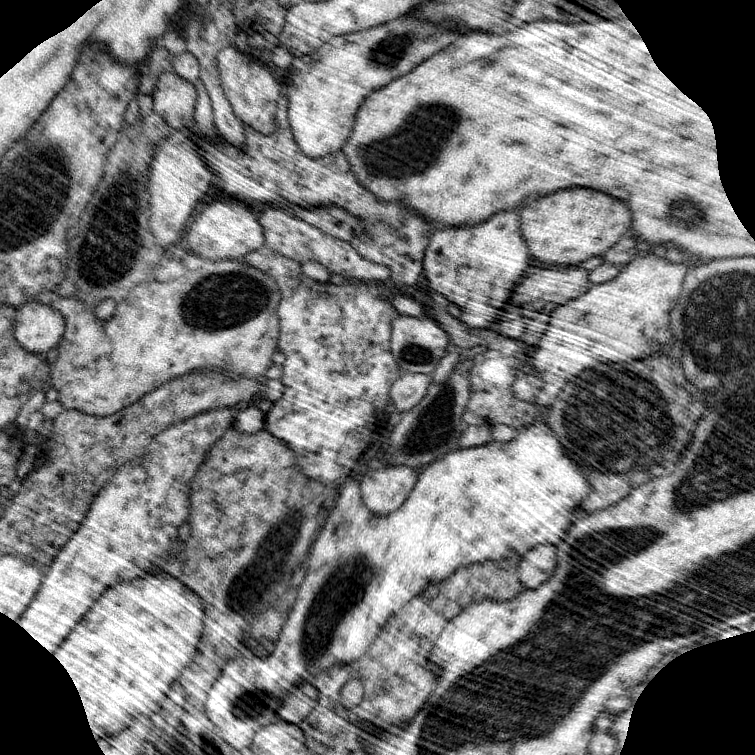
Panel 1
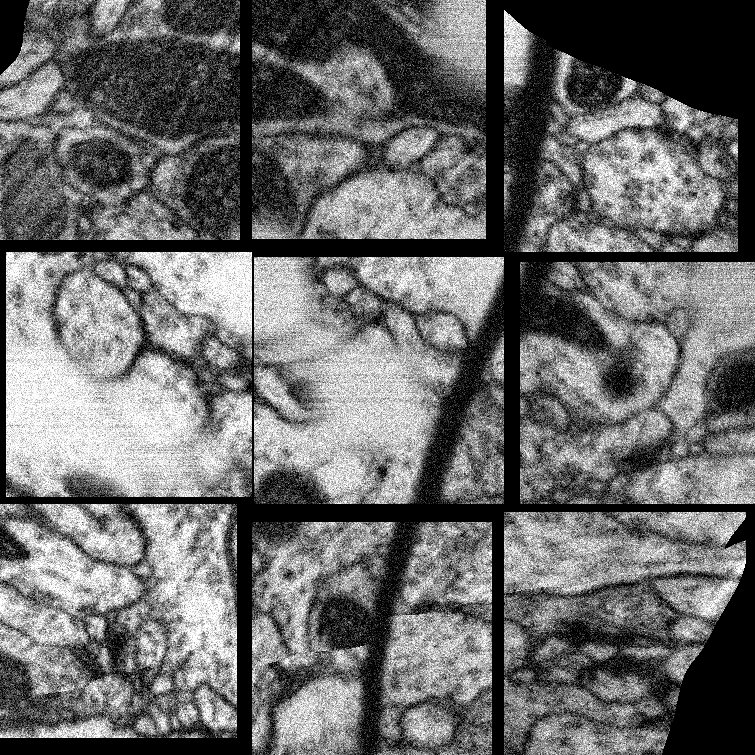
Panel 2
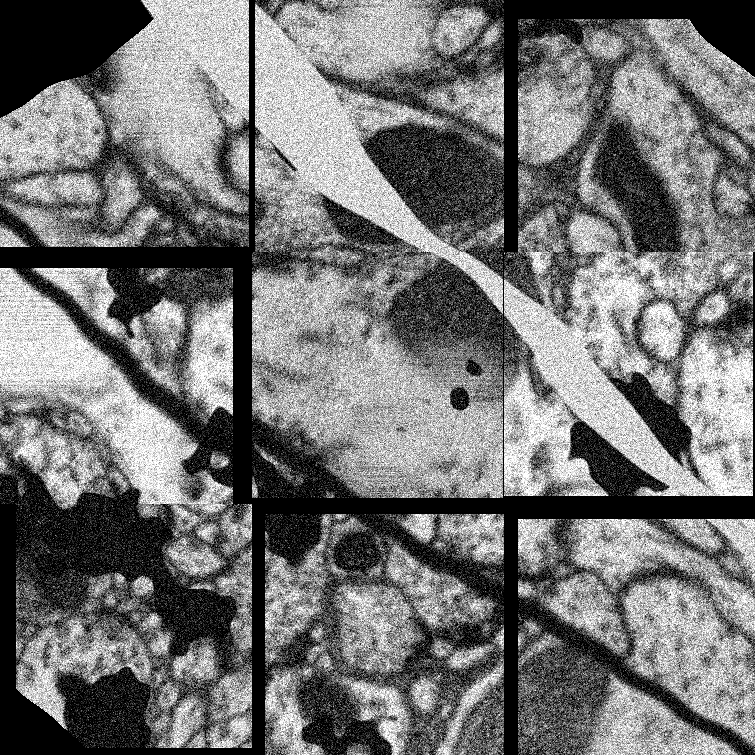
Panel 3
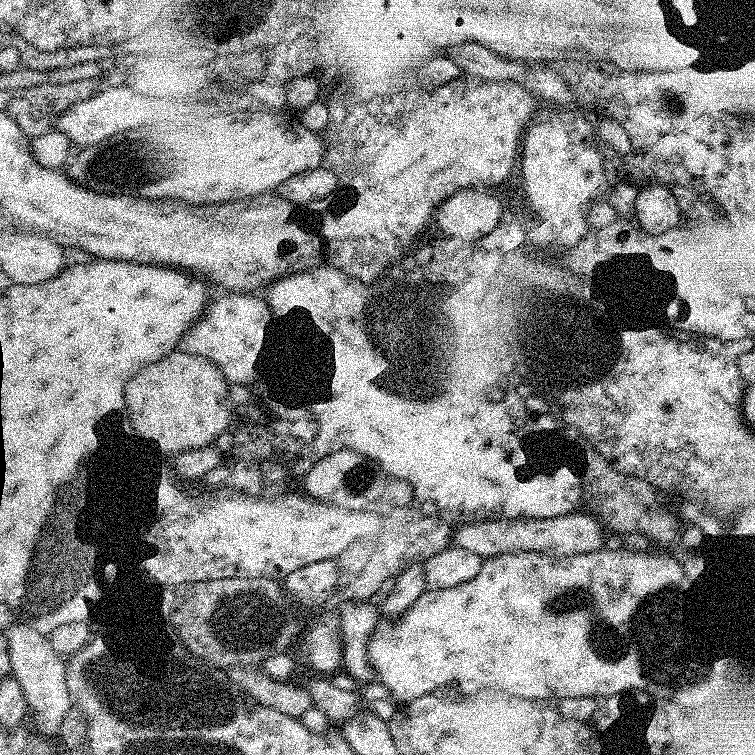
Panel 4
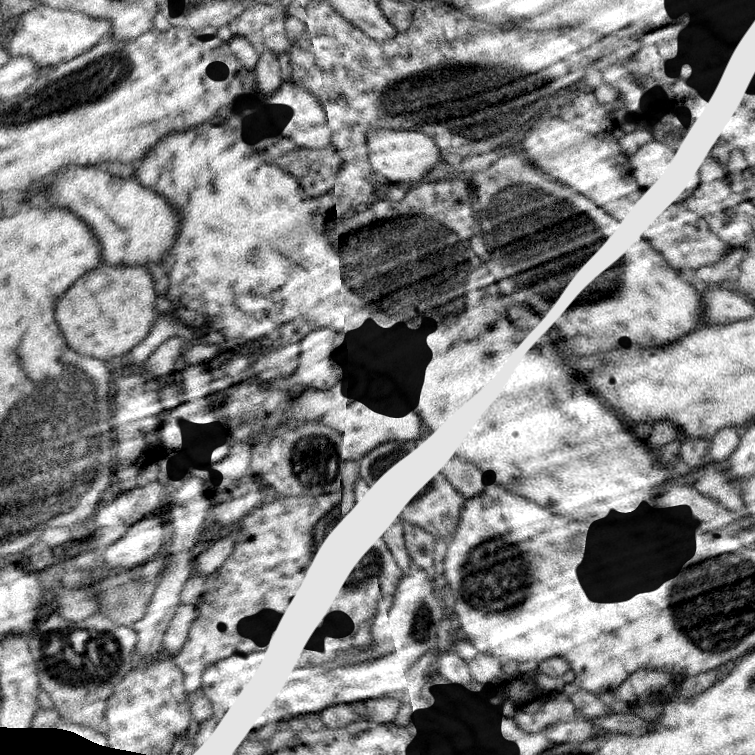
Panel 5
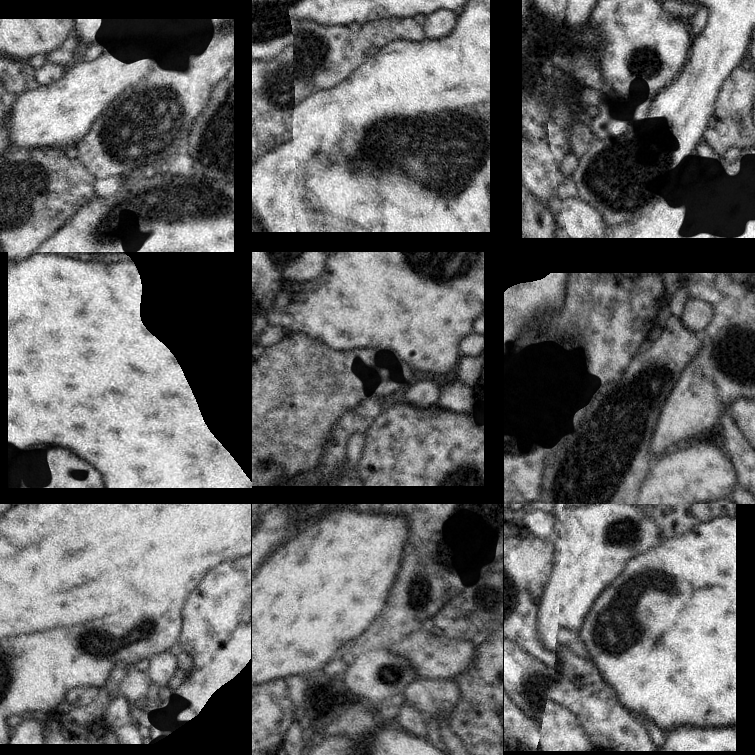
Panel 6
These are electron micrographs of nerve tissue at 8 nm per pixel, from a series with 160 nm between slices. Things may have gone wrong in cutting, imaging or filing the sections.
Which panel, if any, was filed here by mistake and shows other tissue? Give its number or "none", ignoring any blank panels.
none

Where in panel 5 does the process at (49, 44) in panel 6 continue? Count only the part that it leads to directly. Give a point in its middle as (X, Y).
(104, 313)

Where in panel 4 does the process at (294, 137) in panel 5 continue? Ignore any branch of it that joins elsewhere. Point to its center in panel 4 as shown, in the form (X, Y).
(311, 186)

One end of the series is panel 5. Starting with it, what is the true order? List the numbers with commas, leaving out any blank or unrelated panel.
5, 3, 4, 2, 1, 6

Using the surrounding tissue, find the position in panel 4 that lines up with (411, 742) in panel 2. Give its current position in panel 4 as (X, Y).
(653, 194)

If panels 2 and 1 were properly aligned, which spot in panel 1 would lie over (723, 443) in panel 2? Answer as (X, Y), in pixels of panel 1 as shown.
(151, 709)

